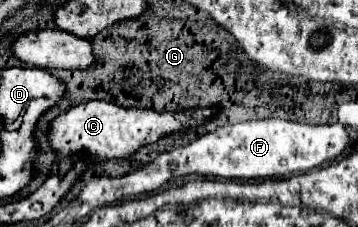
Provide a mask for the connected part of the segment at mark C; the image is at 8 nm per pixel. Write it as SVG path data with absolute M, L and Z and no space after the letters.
M87 101L71 107L69 111L57 115L49 123L49 145L53 147L57 157L67 157L75 153L89 153L91 157L115 159L129 157L141 145L155 143L159 137L173 133L187 125L197 125L215 115L215 109L195 109L191 113L155 113L151 109L119 109L107 101Z

